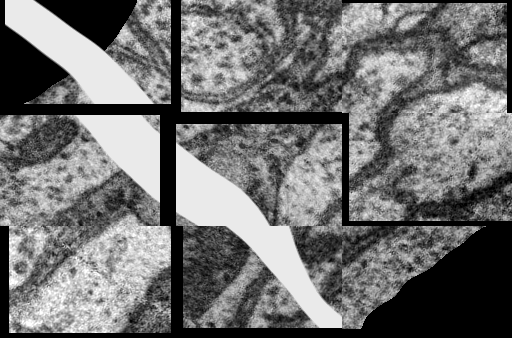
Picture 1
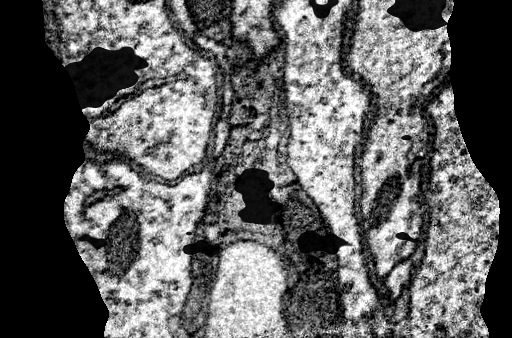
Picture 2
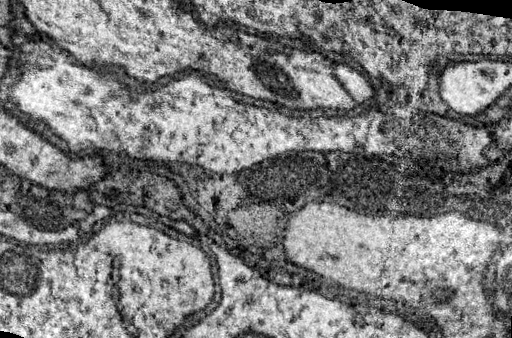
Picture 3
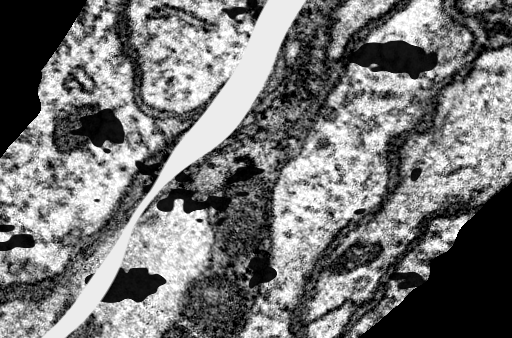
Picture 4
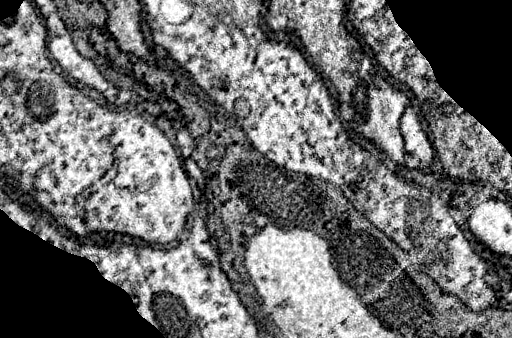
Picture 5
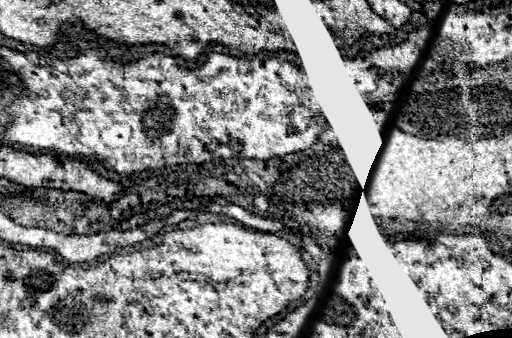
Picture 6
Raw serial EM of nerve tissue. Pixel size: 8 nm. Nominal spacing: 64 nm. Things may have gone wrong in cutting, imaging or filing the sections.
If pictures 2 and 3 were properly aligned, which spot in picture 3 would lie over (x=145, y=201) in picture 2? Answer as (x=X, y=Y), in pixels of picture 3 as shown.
(x=231, y=323)

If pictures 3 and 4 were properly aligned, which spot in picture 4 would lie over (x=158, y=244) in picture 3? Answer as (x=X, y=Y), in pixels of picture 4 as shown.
(x=211, y=74)

